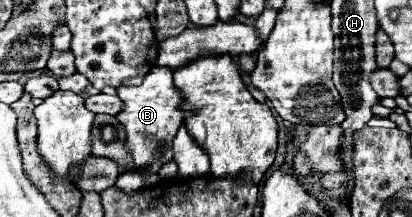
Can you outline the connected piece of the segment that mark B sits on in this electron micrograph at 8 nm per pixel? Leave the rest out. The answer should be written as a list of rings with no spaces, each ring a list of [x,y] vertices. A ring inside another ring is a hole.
[[[154,66],[150,68],[148,76],[144,76],[144,82],[140,86],[122,86],[116,88],[116,94],[124,104],[122,112],[116,118],[126,130],[126,148],[132,154],[134,168],[156,174],[164,164],[172,160],[172,140],[190,114],[178,108],[184,98],[172,82],[172,70]]]

